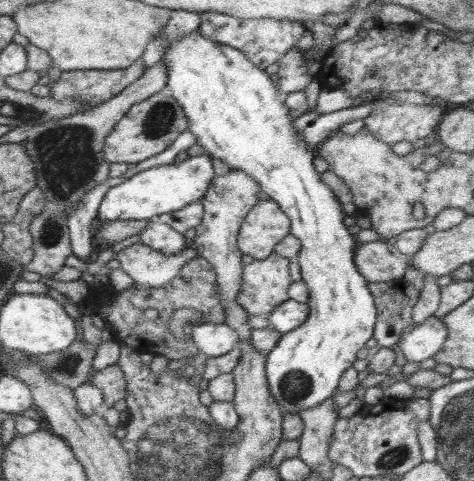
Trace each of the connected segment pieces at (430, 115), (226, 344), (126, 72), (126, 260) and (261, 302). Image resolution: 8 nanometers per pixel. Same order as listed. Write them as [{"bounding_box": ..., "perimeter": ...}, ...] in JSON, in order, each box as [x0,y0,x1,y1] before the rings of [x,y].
[{"bounding_box":[364,98,443,146],"perimeter":[[[380,98],[370,105],[374,110],[364,118],[365,128],[388,146],[430,136],[436,132],[443,116],[443,107],[436,105],[388,104]]]},{"bounding_box":[192,323,239,357],"perimeter":[[[202,323],[192,328],[192,337],[199,352],[208,357],[226,354],[239,343],[238,334],[224,323]]]},{"bounding_box":[49,58,146,106],"perimeter":[[[138,58],[134,64],[118,70],[62,71],[58,80],[50,84],[49,96],[59,101],[78,97],[96,106],[137,81],[146,68],[141,58]]]},{"bounding_box":[115,244,198,288],"perimeter":[[[132,244],[115,254],[122,269],[134,283],[148,288],[160,288],[173,282],[191,258],[198,256],[191,245],[178,254],[162,254],[144,244]]]},{"bounding_box":[236,252,293,316],"perimeter":[[[272,252],[266,259],[255,259],[243,270],[242,288],[238,290],[236,301],[246,309],[250,316],[269,315],[276,306],[289,299],[289,286],[293,283],[289,274],[291,260],[288,260],[275,252]]]}]

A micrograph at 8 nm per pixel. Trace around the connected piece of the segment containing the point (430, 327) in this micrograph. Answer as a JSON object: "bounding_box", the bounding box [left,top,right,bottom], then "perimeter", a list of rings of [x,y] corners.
{"bounding_box":[397,316,446,362],"perimeter":[[[432,316],[418,323],[412,332],[403,334],[397,343],[398,352],[410,362],[422,362],[442,350],[446,338],[444,323]]]}

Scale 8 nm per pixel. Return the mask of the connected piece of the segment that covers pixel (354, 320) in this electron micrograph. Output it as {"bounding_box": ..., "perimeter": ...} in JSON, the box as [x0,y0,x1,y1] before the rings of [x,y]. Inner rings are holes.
{"bounding_box":[161,30,378,414],"perimeter":[[[198,30],[178,38],[178,42],[166,48],[161,60],[166,63],[166,86],[184,109],[188,131],[194,134],[197,144],[205,152],[208,150],[211,157],[254,178],[260,191],[270,196],[286,213],[291,223],[291,234],[301,243],[295,261],[300,266],[301,282],[306,284],[310,292],[306,302],[310,313],[301,326],[280,335],[274,349],[266,354],[266,378],[270,393],[283,412],[300,414],[300,410],[312,408],[336,394],[342,373],[352,366],[358,350],[364,348],[373,337],[378,311],[366,278],[363,278],[354,263],[354,249],[359,243],[344,224],[346,214],[337,195],[314,169],[312,162],[316,147],[308,145],[292,125],[294,113],[285,105],[285,94],[277,89],[265,70],[254,66],[240,50],[204,38]]]}

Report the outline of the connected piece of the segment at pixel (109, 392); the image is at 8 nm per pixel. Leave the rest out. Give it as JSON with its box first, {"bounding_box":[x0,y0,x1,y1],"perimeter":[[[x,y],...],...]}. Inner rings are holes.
{"bounding_box":[86,364,126,408],"perimeter":[[[117,364],[108,366],[100,371],[94,370],[90,380],[86,383],[102,389],[105,408],[112,407],[114,402],[126,398],[126,377],[124,377],[124,371]]]}

